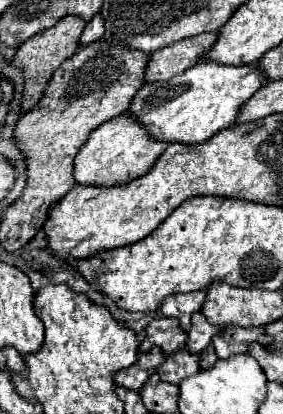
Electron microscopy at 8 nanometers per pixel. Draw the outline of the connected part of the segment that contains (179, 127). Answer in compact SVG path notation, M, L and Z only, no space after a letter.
M197 62L195 66L187 68L183 74L167 80L167 82L153 82L145 84L137 96L133 98L129 106L129 114L137 116L149 130L149 134L155 140L165 142L181 142L181 144L201 144L209 140L213 134L217 134L221 128L229 128L235 118L239 116L241 106L267 82L267 78L261 74L257 66L227 66L217 62Z

